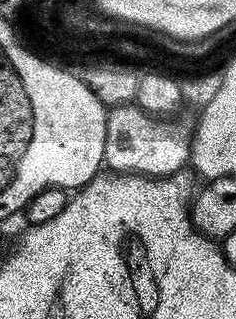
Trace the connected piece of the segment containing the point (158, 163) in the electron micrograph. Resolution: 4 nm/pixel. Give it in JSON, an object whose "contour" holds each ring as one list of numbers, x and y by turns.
{"contour":[[135,103,114,106,105,123,104,166,112,173,138,173,141,177,171,177,184,172,191,159,193,133,169,122,144,113]]}

